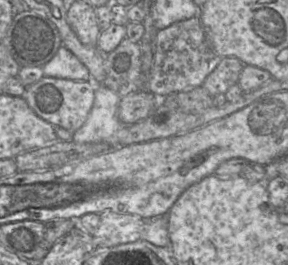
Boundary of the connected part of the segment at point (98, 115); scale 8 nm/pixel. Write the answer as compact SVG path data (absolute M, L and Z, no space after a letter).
M94 83L94 103L85 123L73 133L76 143L106 143L117 148L117 133L129 125L118 118L121 97L105 86Z

